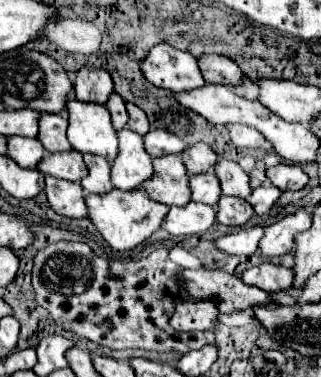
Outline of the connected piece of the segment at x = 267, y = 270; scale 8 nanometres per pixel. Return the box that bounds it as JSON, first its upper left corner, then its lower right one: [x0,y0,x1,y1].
[241,262,293,294]

